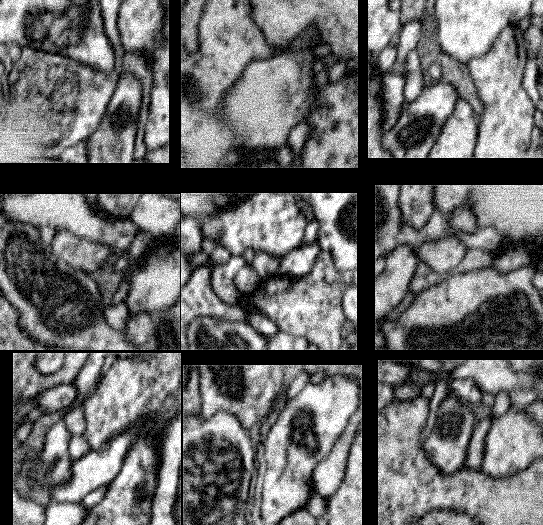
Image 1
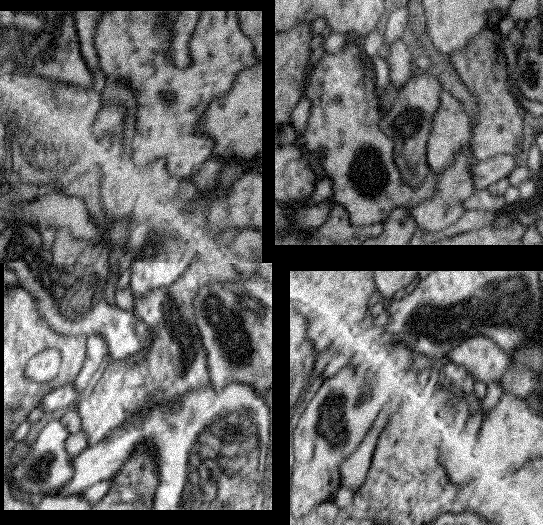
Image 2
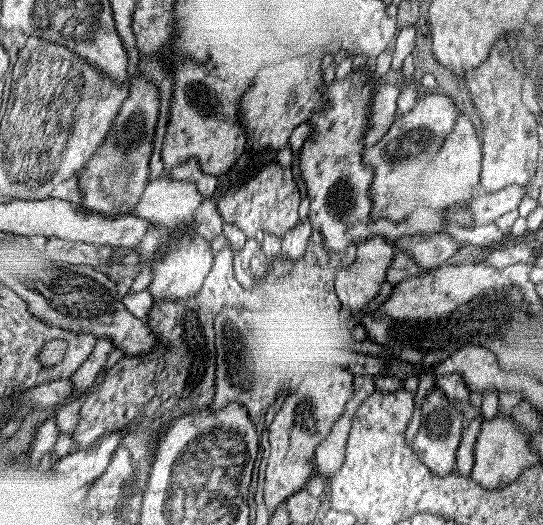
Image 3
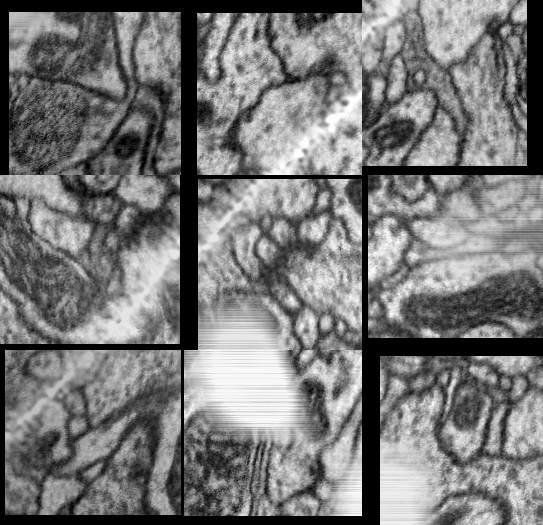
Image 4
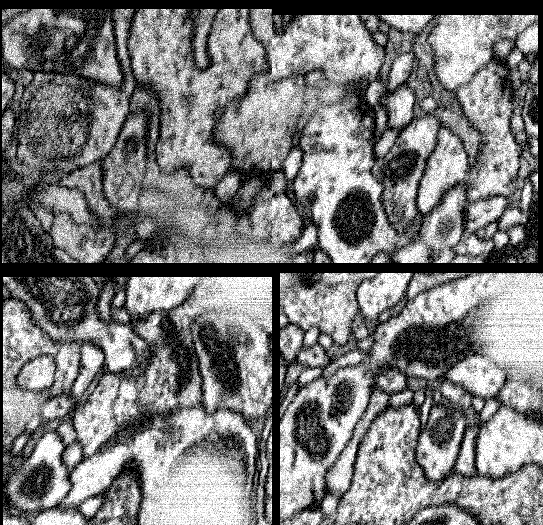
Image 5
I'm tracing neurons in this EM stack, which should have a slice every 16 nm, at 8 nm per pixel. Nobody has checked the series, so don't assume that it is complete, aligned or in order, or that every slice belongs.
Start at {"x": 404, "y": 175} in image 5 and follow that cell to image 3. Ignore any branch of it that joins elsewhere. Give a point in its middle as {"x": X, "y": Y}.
{"x": 414, "y": 137}

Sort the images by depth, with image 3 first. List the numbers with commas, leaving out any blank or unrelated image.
3, 1, 4, 2, 5

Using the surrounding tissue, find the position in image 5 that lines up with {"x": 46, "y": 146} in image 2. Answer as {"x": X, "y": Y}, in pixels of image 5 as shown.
{"x": 53, "y": 137}

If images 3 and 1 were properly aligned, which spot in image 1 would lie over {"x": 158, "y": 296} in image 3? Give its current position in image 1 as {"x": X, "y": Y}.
{"x": 134, "y": 306}

